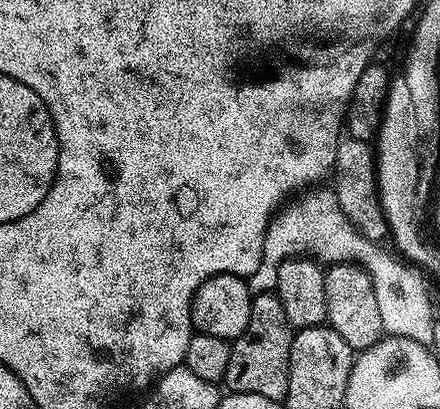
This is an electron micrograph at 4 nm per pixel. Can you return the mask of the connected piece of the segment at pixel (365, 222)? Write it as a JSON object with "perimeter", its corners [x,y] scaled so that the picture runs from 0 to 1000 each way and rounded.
{"perimeter":[[[786,330],[773,333],[766,350],[766,389],[757,416],[761,491],[791,545],[832,589],[870,594],[882,587],[884,562],[877,521],[861,479],[859,418],[855,413],[855,367],[820,340],[802,340]]]}

